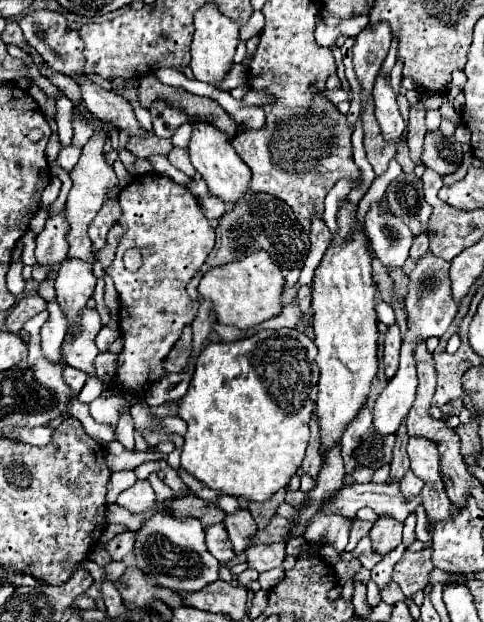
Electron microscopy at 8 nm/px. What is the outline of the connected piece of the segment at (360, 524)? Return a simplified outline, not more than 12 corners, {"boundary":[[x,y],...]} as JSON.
{"boundary":[[354,518],[350,526],[350,542],[352,552],[356,544],[370,532],[370,522]]}

